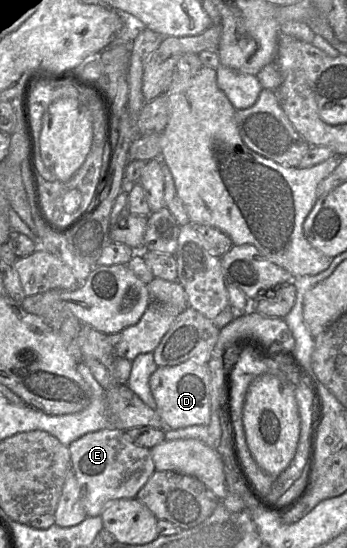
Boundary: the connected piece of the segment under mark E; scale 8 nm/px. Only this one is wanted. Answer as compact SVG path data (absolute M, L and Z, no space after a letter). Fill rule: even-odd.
M103 429L87 433L70 443L68 449L71 470L80 486L87 517L100 516L104 507L113 500L136 498L155 471L150 449L130 442L122 430Z

